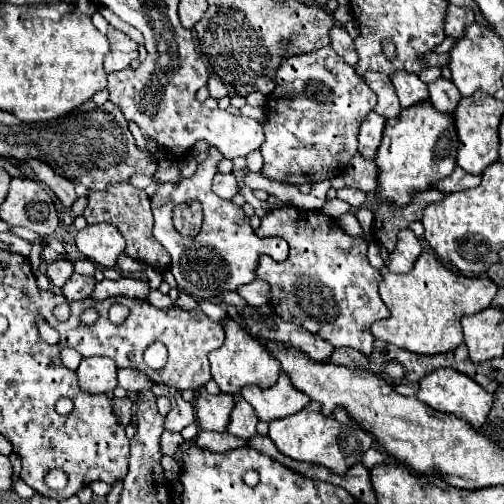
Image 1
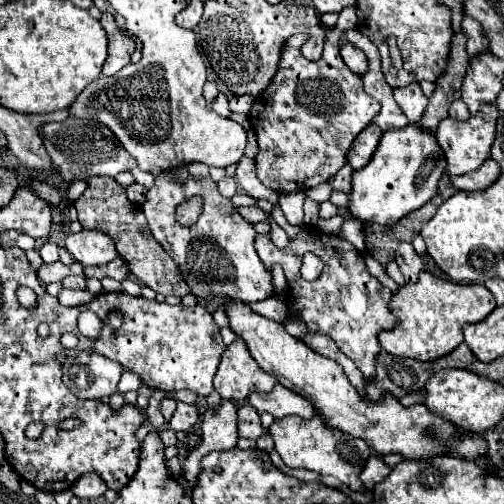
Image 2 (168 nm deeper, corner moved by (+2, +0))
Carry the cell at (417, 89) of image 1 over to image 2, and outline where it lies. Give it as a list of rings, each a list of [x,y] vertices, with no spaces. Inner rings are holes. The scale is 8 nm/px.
[[[410,83],[406,87],[396,87],[394,99],[410,123],[418,123],[418,119],[422,119],[424,109],[428,105],[428,97],[422,93],[418,83]]]

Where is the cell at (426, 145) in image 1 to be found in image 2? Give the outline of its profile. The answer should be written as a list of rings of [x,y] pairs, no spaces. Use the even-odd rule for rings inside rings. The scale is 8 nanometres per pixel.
[[[410,123],[404,129],[386,131],[374,151],[370,163],[352,175],[352,203],[350,213],[358,221],[374,221],[380,225],[394,225],[404,215],[420,209],[438,193],[438,181],[446,171],[444,151],[440,149],[436,135],[426,131],[418,123]],[[422,167],[422,177],[418,171]]]

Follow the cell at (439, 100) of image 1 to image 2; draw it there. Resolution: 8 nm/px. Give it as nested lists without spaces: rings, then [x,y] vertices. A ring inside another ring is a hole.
[[[456,99],[456,101],[452,103],[448,115],[456,117],[456,119],[468,119],[468,117],[470,117],[470,111],[468,111],[468,107],[466,107],[466,103],[464,103],[462,99]]]

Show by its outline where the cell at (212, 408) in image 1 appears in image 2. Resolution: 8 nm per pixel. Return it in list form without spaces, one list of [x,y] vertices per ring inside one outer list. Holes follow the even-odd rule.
[[[222,399],[220,405],[216,409],[208,407],[202,415],[202,421],[200,421],[200,431],[202,431],[202,441],[200,445],[186,457],[186,463],[184,463],[184,479],[190,483],[190,491],[188,495],[192,493],[192,487],[196,485],[196,475],[200,473],[200,459],[204,455],[208,455],[210,451],[226,451],[226,449],[234,449],[236,447],[236,441],[238,441],[238,431],[236,431],[236,405],[230,403],[228,399]]]

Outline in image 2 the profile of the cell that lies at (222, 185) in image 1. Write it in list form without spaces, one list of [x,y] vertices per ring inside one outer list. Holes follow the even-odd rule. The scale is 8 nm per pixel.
[[[224,177],[220,183],[218,183],[218,191],[220,191],[220,195],[224,195],[224,197],[228,197],[228,199],[232,199],[234,195],[236,195],[236,191],[238,191],[238,185],[236,185],[236,179],[234,177]]]

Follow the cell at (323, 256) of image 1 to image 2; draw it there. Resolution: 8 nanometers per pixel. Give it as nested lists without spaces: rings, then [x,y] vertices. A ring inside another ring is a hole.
[[[304,227],[302,233],[296,235],[296,239],[292,239],[286,249],[278,249],[272,243],[270,233],[256,237],[256,251],[266,269],[272,271],[274,265],[280,265],[284,269],[288,281],[288,313],[300,319],[308,331],[320,331],[330,335],[334,343],[340,347],[340,351],[356,363],[364,377],[374,377],[376,355],[380,351],[378,331],[392,329],[396,325],[396,317],[388,309],[392,291],[368,273],[360,251],[338,235],[334,245],[332,235],[324,237],[318,229],[312,227]],[[308,251],[318,255],[324,263],[322,275],[312,283],[300,279],[302,257]]]

